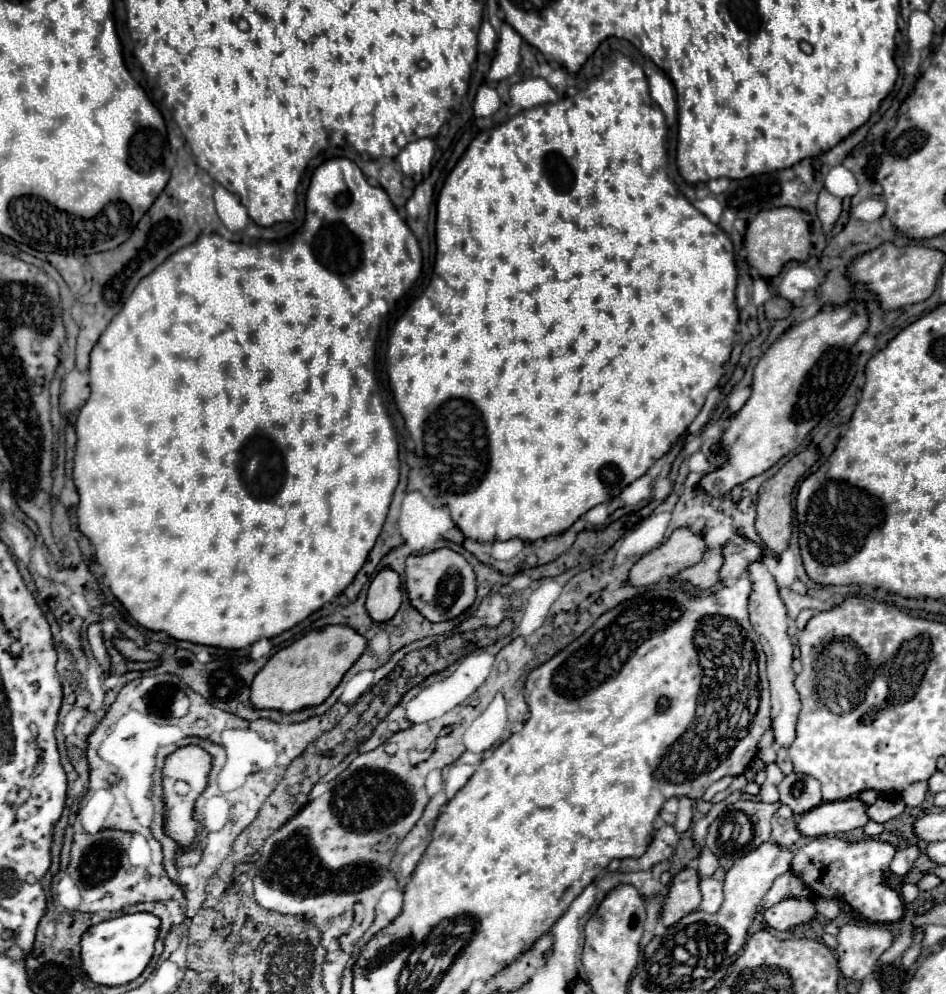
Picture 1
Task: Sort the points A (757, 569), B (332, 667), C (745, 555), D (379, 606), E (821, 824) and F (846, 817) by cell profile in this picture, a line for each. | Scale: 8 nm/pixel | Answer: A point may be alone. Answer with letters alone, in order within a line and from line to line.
A
B
C
D
E F

